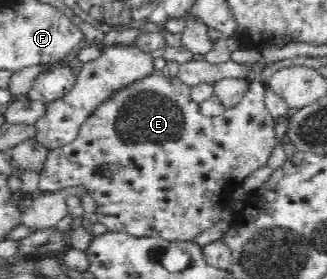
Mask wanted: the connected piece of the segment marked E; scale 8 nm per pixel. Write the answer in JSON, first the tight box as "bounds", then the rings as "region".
{"bounds":[38,71,279,241],"region":[[[154,71],[147,78],[141,78],[140,81],[125,86],[124,89],[113,94],[108,101],[101,103],[101,106],[96,108],[93,114],[81,125],[78,137],[73,142],[48,152],[45,168],[40,173],[38,193],[53,193],[67,187],[84,186],[97,204],[97,210],[94,213],[97,215],[97,221],[102,223],[107,231],[125,232],[135,237],[159,237],[168,241],[195,240],[199,234],[211,229],[221,221],[223,211],[233,204],[233,194],[236,189],[242,187],[243,181],[251,172],[267,166],[274,146],[279,144],[279,140],[275,136],[276,119],[271,116],[265,104],[266,84],[259,79],[250,79],[246,88],[244,97],[235,106],[226,108],[217,116],[206,117],[200,113],[199,103],[191,98],[188,84],[181,82],[178,77],[169,79],[161,72]]]}

